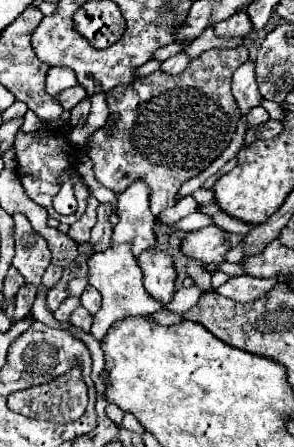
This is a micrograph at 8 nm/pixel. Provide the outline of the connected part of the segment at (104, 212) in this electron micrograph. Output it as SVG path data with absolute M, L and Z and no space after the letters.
M108 204L98 206L98 222L92 228L92 238L90 238L94 252L104 252L106 248L110 248L110 238L112 238L112 224L108 220L110 214L112 214L112 206Z

